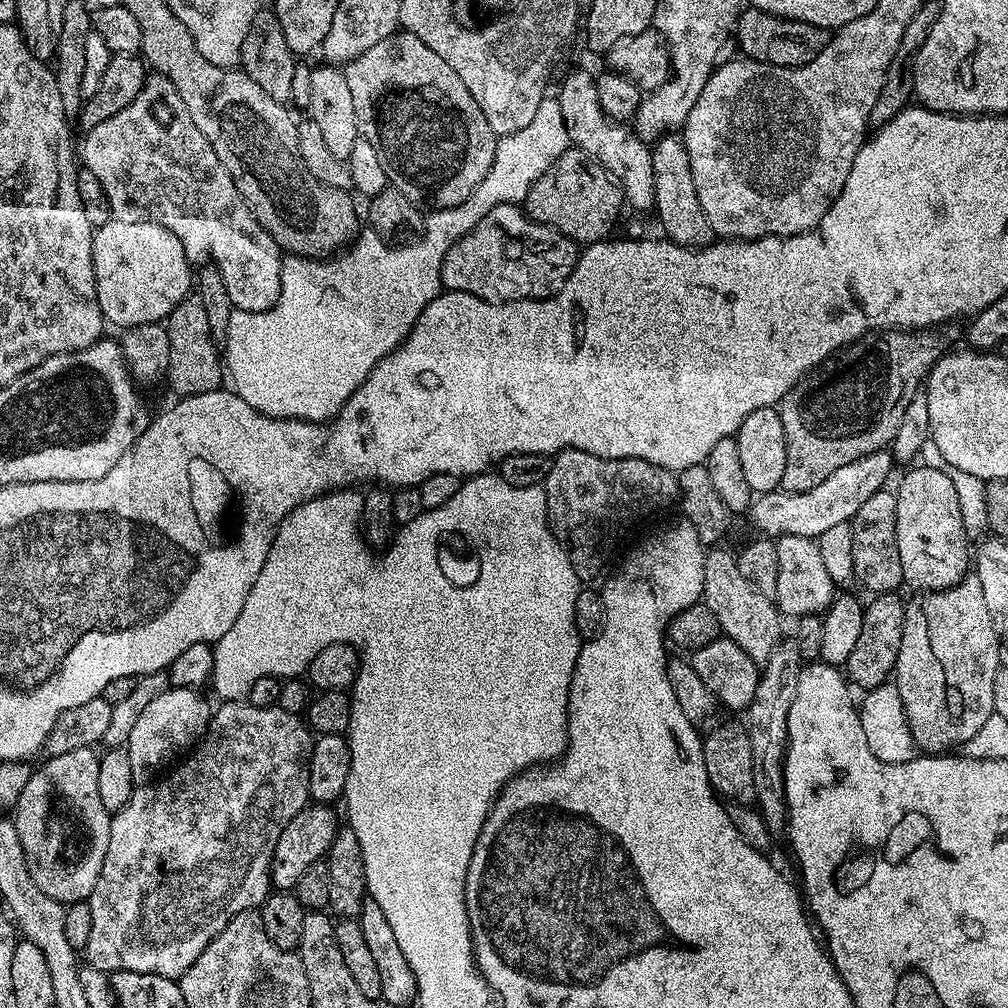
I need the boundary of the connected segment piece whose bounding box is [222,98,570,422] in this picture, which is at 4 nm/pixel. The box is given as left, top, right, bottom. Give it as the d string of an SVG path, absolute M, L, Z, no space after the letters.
M545 98L534 113L530 126L518 130L518 134L497 139L494 162L486 178L478 182L474 194L458 206L433 211L427 217L422 235L415 242L404 242L400 244L401 248L391 248L392 244L377 232L364 230L343 254L327 258L285 255L280 262L280 293L275 306L265 312L233 310L230 314L226 342L222 345L222 360L226 365L227 379L232 379L231 391L240 395L242 402L254 406L254 410L273 416L275 420L328 422L339 416L342 406L354 390L366 382L379 360L403 344L422 310L426 310L428 303L440 295L440 271L450 249L474 225L482 222L494 206L523 202L528 197L530 186L550 170L553 162L569 146L560 101Z

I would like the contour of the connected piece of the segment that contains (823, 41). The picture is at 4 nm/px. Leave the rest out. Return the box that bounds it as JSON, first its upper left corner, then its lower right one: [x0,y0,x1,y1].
[734,6,830,68]

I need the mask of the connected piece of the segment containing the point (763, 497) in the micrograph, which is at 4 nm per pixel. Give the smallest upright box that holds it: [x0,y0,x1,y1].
[750,450,894,538]

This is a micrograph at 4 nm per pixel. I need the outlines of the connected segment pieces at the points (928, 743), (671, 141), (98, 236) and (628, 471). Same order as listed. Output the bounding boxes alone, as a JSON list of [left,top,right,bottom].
[[894,574,1002,754],[652,134,714,248],[92,220,194,330],[543,448,680,582]]

